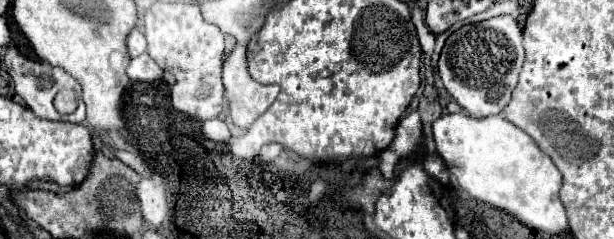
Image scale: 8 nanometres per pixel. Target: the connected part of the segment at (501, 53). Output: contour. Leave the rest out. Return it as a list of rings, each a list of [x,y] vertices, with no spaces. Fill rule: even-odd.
[[[496,16],[484,22],[466,24],[460,30],[452,32],[442,48],[440,60],[438,60],[438,74],[442,78],[442,84],[450,92],[450,96],[470,112],[474,118],[484,118],[490,114],[498,114],[508,102],[510,94],[518,84],[518,72],[522,68],[524,60],[524,48],[522,48],[522,28],[516,24],[512,16]]]

